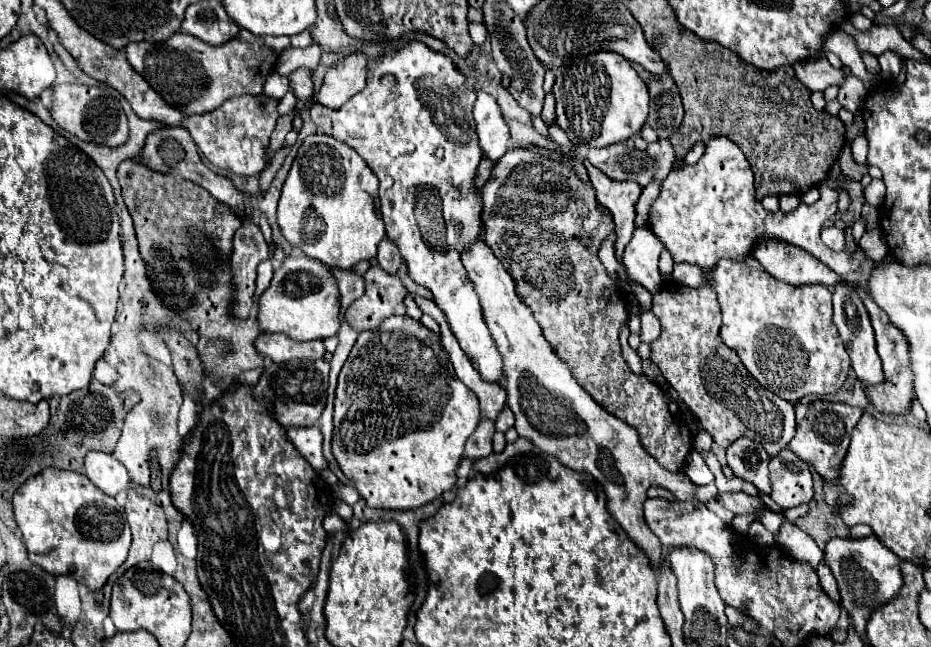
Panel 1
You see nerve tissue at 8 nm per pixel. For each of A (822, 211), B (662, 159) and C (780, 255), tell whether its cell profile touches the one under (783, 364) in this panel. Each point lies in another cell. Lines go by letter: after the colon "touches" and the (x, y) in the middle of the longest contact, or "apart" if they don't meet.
A: touches (721, 260)
B: apart
C: touches (794, 284)

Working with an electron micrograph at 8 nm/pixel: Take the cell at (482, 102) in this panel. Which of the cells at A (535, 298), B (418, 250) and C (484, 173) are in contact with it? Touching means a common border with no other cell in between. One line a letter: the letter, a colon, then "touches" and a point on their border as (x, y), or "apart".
A: touches (502, 155)
B: touches (475, 125)
C: touches (489, 159)

